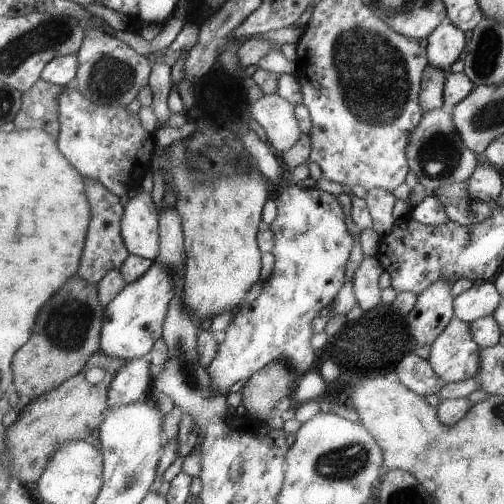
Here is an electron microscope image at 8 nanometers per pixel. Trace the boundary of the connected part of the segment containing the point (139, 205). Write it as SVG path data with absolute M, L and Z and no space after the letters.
M146 190L126 202L122 234L130 254L150 260L160 254L159 210Z

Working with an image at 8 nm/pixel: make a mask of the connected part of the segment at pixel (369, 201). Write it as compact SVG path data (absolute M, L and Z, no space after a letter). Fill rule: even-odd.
M372 188L366 191L363 198L372 216L372 228L380 237L388 234L394 226L395 219L392 216L397 198L393 191L383 188Z

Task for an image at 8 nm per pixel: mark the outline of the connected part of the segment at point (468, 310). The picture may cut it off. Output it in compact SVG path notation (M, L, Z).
M475 282L466 292L455 296L455 318L471 323L476 319L491 315L502 295L494 282Z

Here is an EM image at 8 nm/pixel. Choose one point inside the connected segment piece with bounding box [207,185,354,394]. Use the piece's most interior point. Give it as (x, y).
(311, 242)

